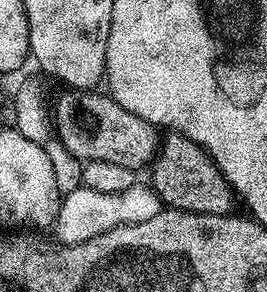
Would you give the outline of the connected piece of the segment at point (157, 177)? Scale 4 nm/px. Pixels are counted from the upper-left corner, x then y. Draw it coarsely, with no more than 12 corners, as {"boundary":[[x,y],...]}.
{"boundary":[[169,131],[150,165],[161,203],[229,215],[234,191],[201,144]]}

